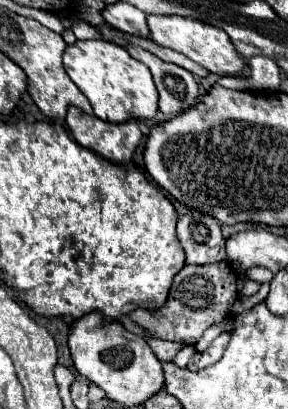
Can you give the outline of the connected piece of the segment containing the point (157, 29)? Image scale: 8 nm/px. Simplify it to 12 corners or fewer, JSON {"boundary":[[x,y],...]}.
{"boundary":[[147,16],[153,42],[213,74],[235,76],[247,60],[217,26]]}

